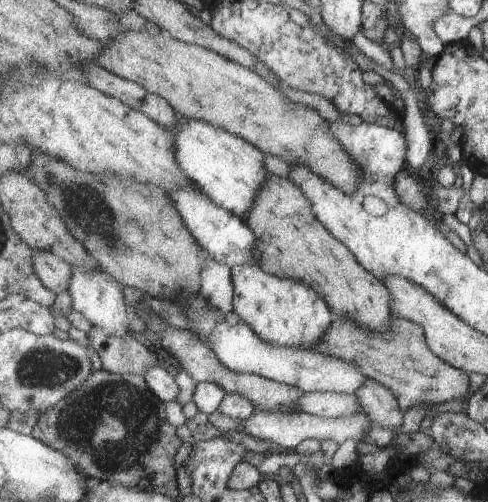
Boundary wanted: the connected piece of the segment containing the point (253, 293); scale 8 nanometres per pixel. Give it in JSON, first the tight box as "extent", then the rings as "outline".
{"extent":[232,264,338,350],"outline":[[[253,264],[233,267],[232,282],[235,290],[233,312],[267,343],[312,350],[338,320],[319,292],[301,280],[279,277]]]}

